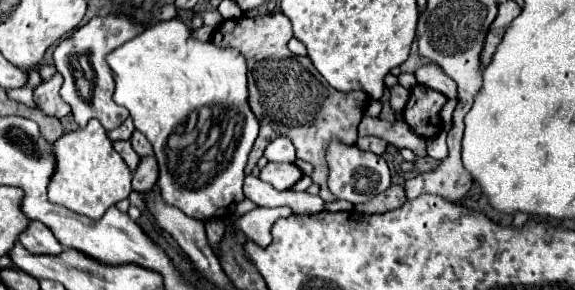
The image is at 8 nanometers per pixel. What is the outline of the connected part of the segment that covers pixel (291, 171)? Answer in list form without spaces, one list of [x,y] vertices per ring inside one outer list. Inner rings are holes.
[[[268,163],[258,177],[270,183],[274,189],[284,191],[290,189],[302,177],[302,171],[294,163]]]

